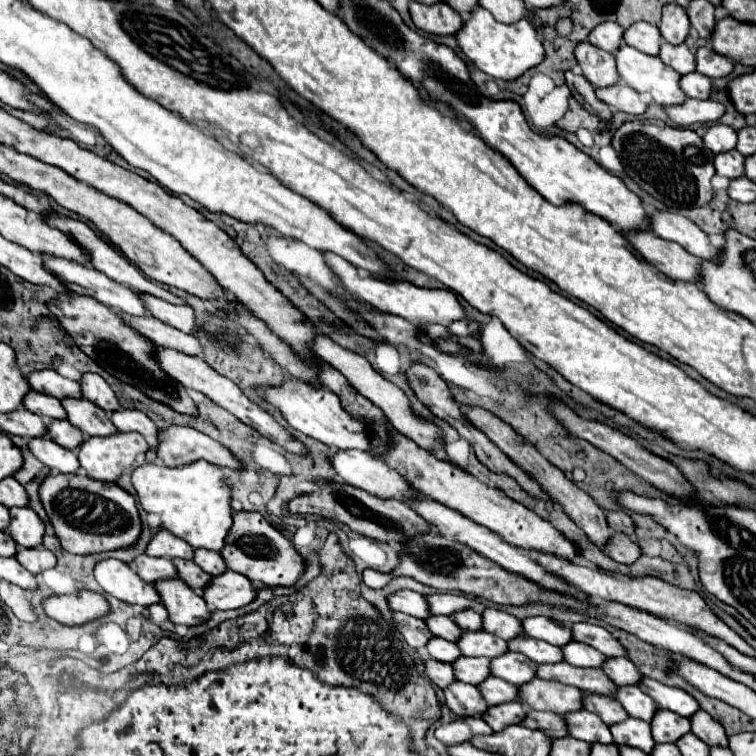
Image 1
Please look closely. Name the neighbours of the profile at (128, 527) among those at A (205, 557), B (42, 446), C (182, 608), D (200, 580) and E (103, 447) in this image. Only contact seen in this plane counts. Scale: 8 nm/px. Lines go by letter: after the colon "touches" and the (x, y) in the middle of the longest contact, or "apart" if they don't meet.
A: apart
B: touches (66, 473)
C: apart
D: apart
E: touches (97, 479)

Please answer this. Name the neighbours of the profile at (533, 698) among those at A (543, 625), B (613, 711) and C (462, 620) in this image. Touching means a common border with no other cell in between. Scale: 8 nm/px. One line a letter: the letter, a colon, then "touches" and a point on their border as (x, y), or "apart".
A: apart
B: touches (582, 701)
C: apart

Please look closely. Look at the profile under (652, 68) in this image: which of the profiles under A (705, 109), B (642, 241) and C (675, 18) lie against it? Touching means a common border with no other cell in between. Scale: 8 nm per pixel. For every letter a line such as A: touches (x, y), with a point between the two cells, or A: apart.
A: touches (676, 104)
B: apart
C: apart

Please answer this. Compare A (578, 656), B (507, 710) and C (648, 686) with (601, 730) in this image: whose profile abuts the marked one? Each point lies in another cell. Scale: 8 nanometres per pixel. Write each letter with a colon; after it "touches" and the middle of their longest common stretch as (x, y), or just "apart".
A: apart
B: apart
C: apart

